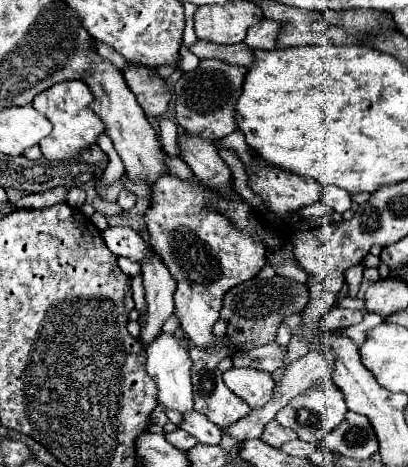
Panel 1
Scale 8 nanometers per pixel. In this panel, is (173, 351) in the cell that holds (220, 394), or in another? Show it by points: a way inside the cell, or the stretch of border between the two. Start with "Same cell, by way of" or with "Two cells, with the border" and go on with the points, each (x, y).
Two cells, with the border (188, 349), (189, 356), (192, 360), (190, 377), (192, 380), (192, 391), (194, 396), (194, 411)

